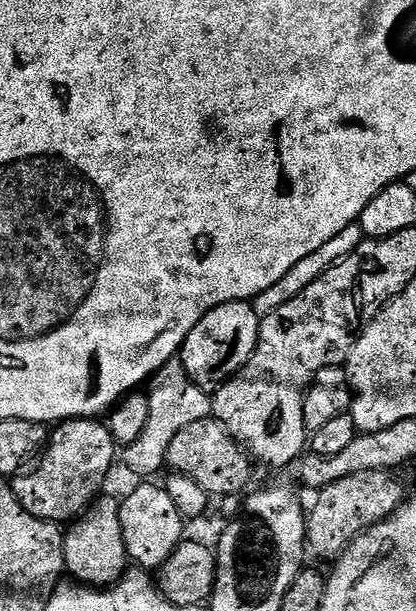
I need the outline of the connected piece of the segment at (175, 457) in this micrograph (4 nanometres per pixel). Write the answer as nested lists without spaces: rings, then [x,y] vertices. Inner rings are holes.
[[[213,417],[185,425],[185,429],[173,437],[173,445],[169,445],[167,454],[167,467],[174,474],[193,477],[193,481],[197,481],[197,485],[201,485],[201,489],[205,489],[211,497],[242,496],[251,483],[251,466],[251,456]]]

